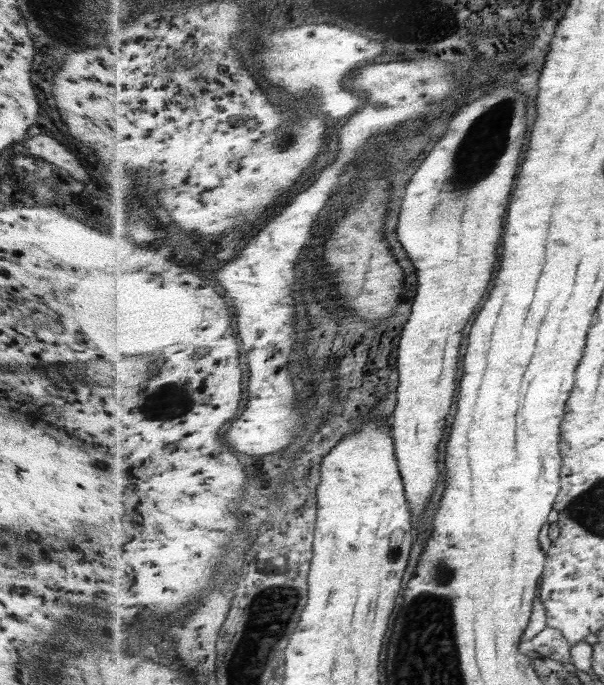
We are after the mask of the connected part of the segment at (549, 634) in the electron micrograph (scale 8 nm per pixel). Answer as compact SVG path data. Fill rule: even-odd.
M546 627L529 642L531 650L539 652L545 658L552 658L557 662L568 663L572 660L572 642L567 640L559 630Z

